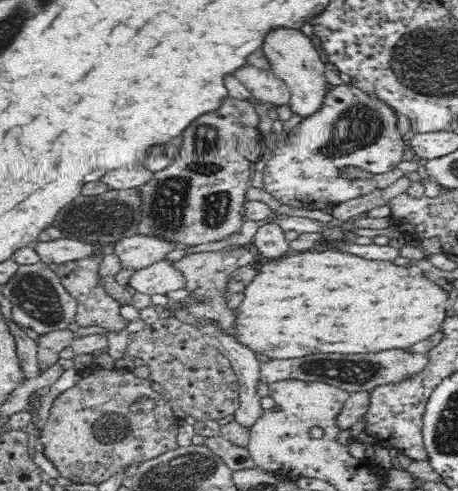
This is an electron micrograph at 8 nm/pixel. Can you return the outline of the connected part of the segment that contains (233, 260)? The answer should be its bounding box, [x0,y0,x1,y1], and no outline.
[175,246,253,333]

